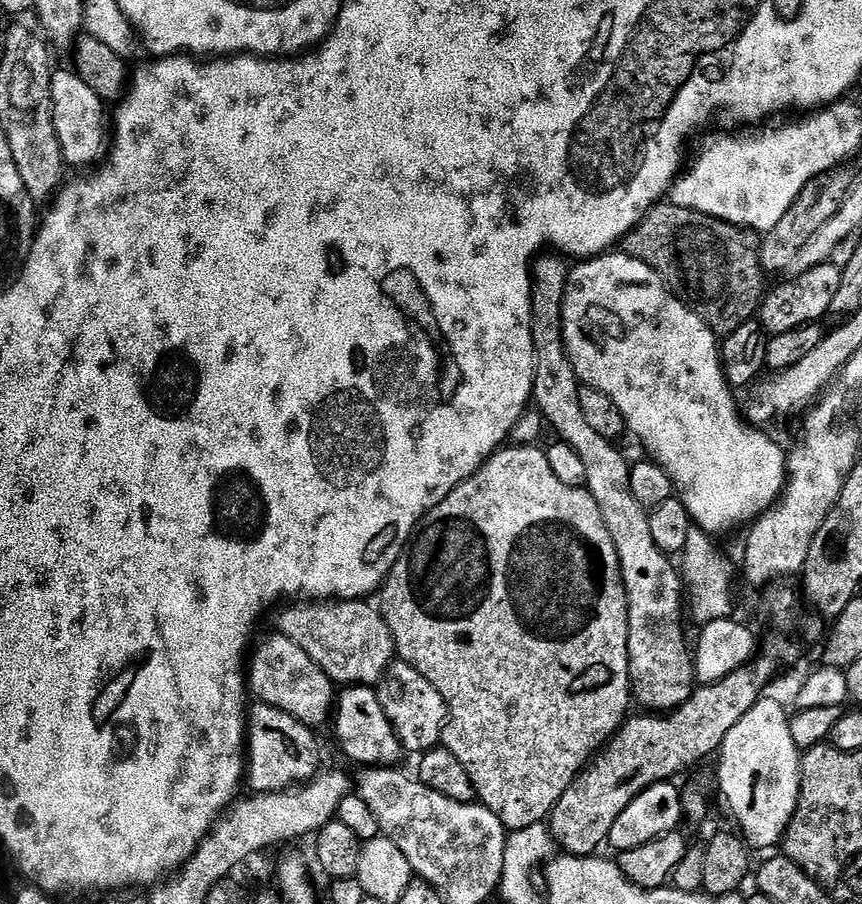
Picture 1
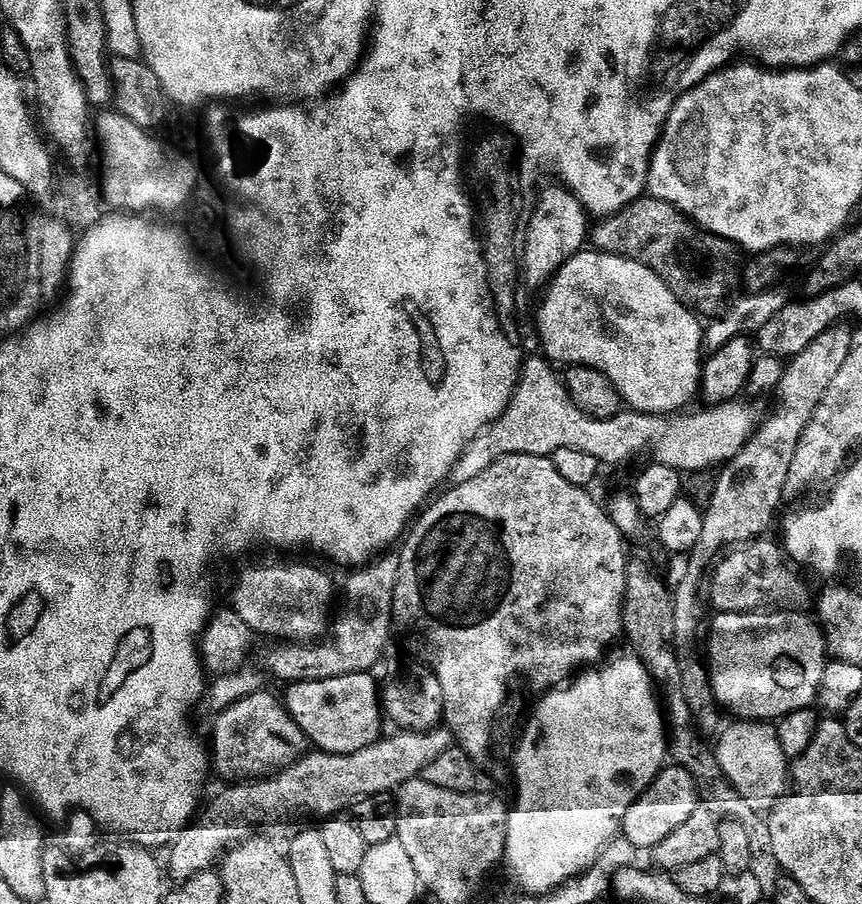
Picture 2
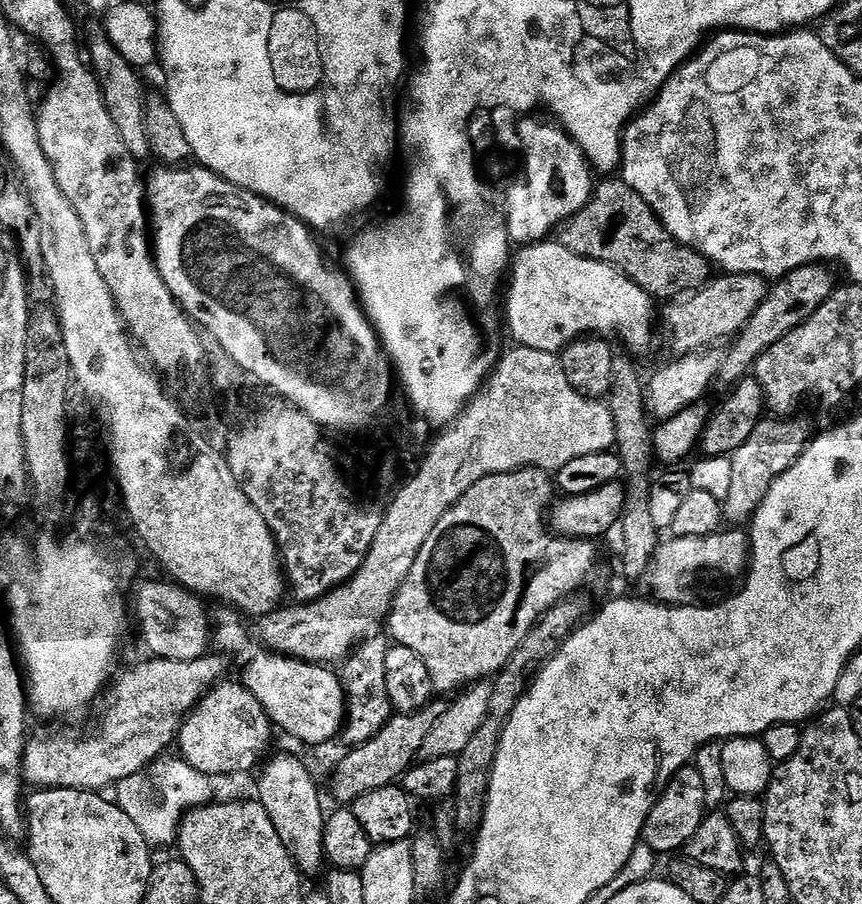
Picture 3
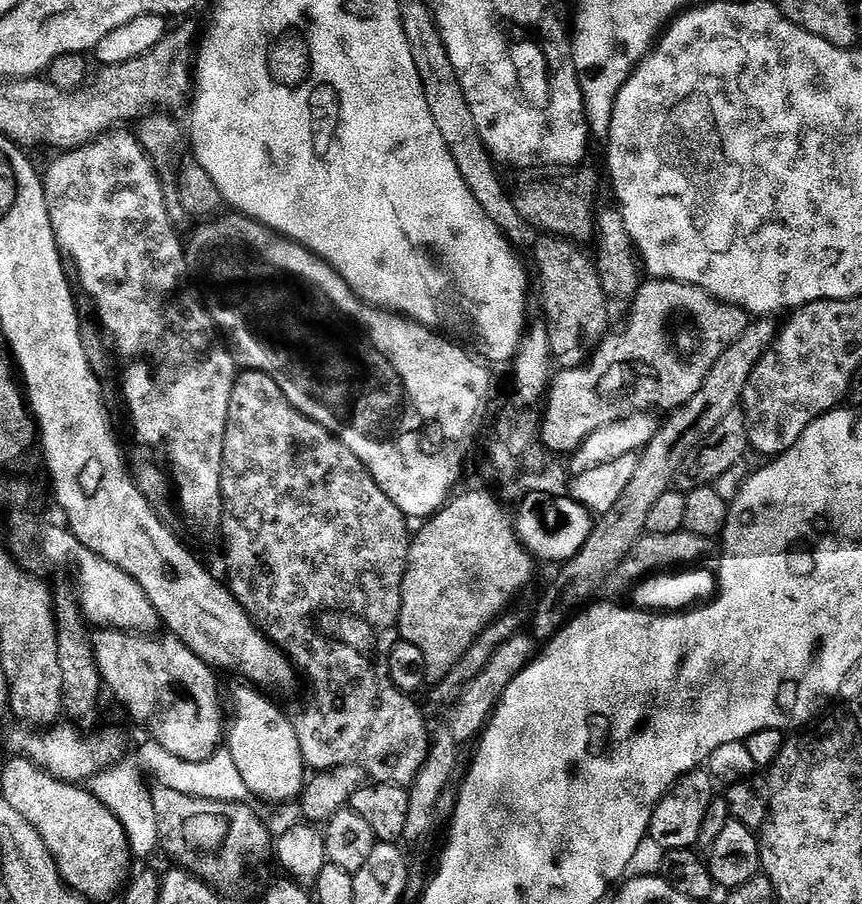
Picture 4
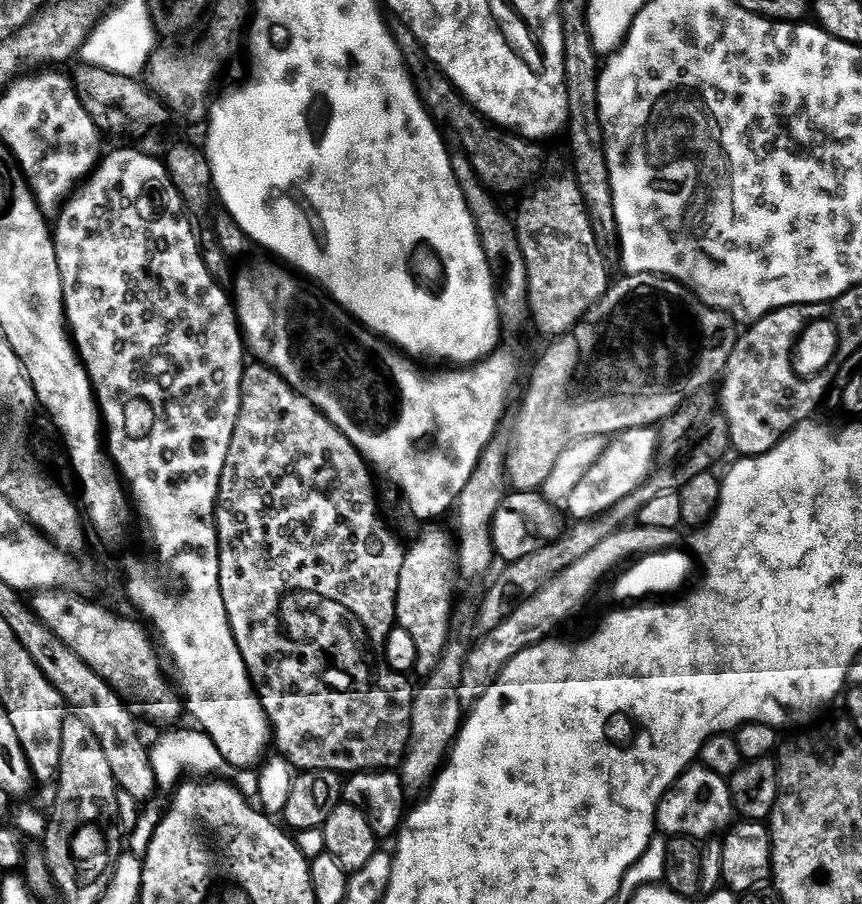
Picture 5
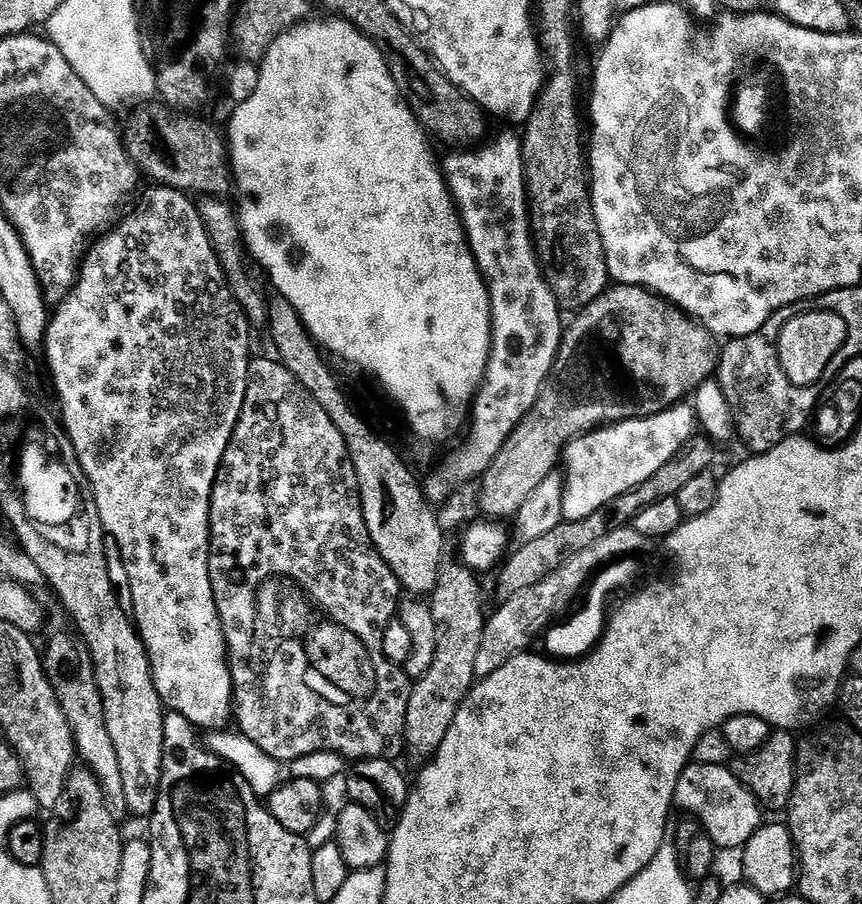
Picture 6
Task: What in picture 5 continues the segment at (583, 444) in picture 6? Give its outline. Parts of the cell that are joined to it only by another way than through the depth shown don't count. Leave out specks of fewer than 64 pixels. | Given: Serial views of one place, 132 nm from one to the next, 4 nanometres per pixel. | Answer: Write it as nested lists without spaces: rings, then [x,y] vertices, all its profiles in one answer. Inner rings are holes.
[[[655,427],[631,428],[615,433],[607,441],[605,452],[594,462],[594,466],[586,470],[582,482],[570,492],[566,503],[567,515],[572,515],[571,519],[576,522],[592,520],[610,510],[610,506],[622,502],[622,498],[641,491],[645,487],[644,478],[650,472],[652,458],[657,457],[658,447],[659,433]]]

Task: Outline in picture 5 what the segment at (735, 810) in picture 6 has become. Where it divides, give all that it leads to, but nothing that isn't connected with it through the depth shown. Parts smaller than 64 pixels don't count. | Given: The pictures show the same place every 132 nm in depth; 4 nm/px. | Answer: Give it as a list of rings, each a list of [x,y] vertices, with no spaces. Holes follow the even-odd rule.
[[[693,766],[676,779],[656,808],[656,826],[665,837],[691,836],[700,842],[733,823],[732,790],[729,781],[703,766]]]

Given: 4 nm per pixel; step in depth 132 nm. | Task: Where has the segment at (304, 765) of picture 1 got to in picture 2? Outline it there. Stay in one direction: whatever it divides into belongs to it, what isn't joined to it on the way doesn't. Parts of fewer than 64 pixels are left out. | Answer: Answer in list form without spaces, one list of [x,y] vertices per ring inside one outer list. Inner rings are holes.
[[[265,690],[244,696],[215,717],[210,740],[210,764],[224,782],[263,778],[296,763],[309,751],[310,741],[287,708]]]

